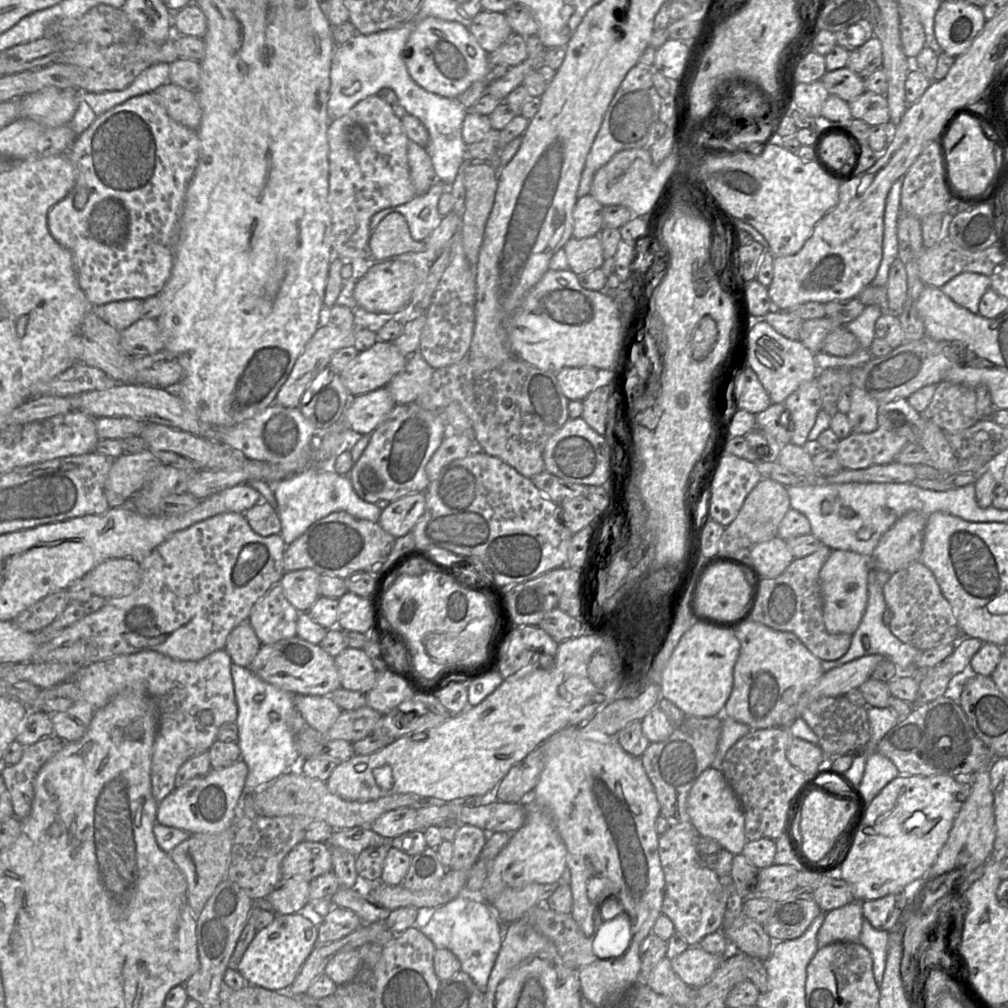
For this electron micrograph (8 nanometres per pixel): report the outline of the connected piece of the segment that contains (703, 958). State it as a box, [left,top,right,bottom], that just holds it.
[671,945,726,986]

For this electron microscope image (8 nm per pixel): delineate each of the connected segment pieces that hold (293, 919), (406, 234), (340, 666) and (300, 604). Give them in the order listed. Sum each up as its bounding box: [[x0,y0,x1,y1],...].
[[236,913,318,992],[369,213,425,261],[334,647,376,693],[280,568,320,612]]

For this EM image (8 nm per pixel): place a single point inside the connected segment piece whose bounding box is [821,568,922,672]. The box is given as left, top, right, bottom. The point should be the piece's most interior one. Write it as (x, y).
(872, 636)

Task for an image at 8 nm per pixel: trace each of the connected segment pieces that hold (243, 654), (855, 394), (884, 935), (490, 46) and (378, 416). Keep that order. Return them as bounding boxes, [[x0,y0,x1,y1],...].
[[224,621,261,668],[847,388,879,433],[859,917,888,987],[467,10,513,54],[340,387,395,435]]

